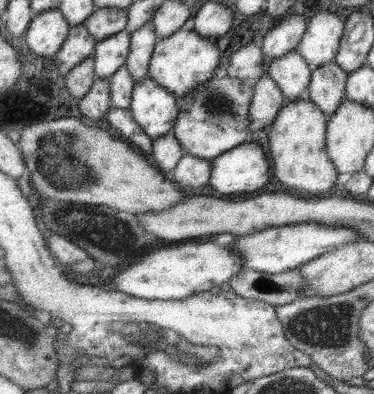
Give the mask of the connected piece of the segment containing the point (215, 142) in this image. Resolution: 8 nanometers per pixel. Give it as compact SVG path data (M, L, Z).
M215 74L195 89L178 97L179 115L174 124L174 135L185 151L194 157L211 161L226 151L248 142L254 87L238 77L217 77Z

